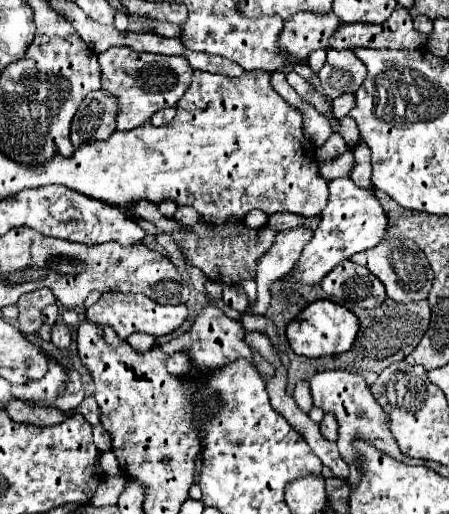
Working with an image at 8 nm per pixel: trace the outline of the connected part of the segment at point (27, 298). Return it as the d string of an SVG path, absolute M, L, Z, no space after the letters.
M37 289L37 291L31 291L27 295L23 295L19 299L19 329L23 333L37 333L37 329L43 325L43 321L37 321L37 317L41 315L43 307L55 303L57 297L53 295L51 289Z

